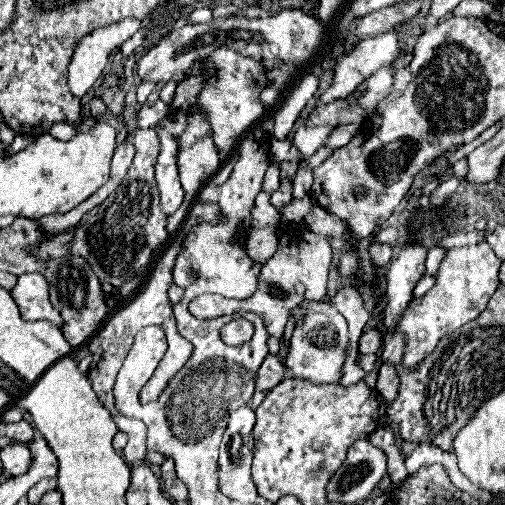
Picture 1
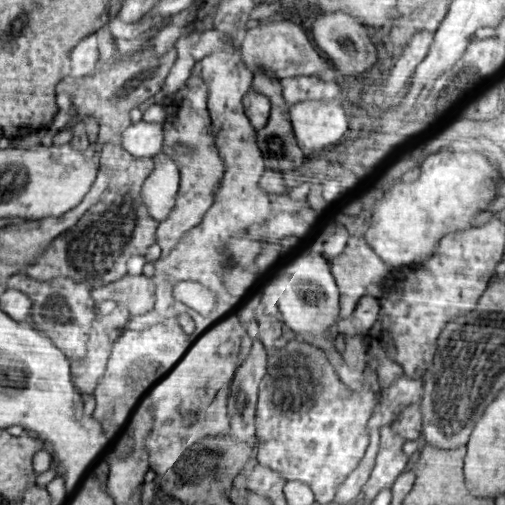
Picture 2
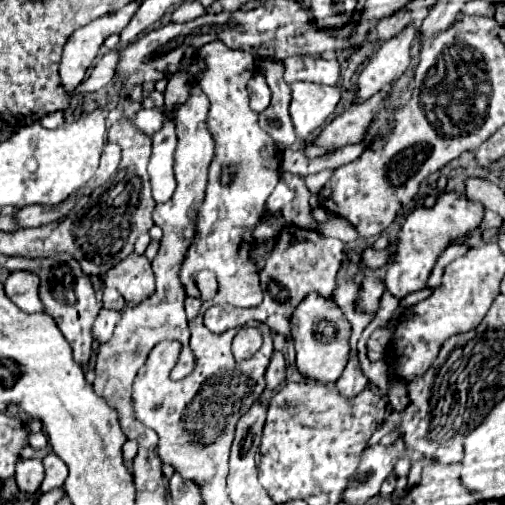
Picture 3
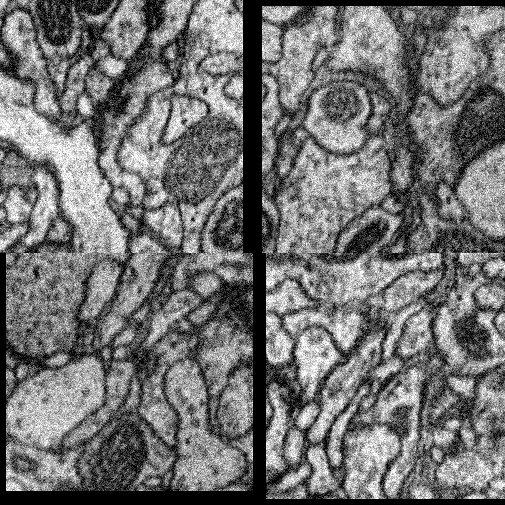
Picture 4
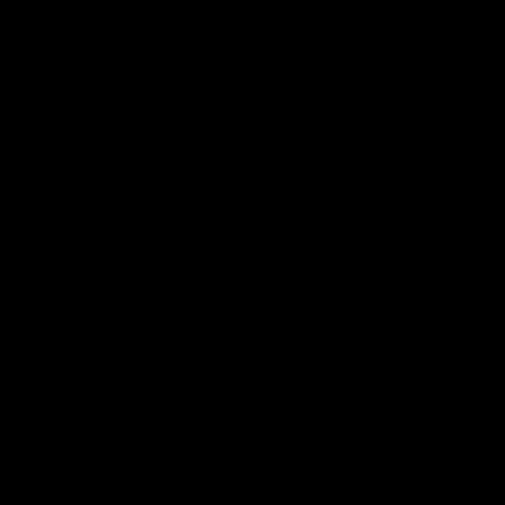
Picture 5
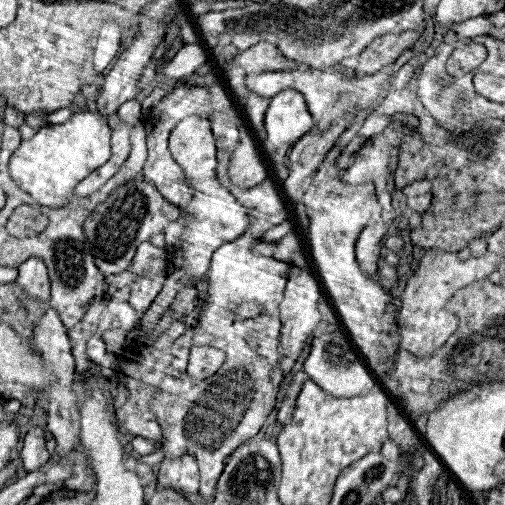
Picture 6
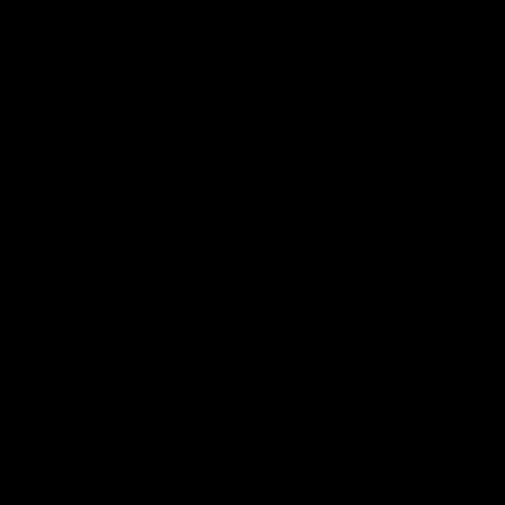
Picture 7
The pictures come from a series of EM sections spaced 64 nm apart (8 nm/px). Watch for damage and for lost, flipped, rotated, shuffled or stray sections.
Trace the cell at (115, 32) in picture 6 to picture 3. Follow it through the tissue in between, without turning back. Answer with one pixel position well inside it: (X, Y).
(81, 51)

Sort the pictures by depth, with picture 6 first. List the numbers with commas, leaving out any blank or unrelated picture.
6, 4, 1, 3, 2

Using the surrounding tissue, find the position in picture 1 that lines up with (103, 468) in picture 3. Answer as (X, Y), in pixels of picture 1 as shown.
(92, 459)

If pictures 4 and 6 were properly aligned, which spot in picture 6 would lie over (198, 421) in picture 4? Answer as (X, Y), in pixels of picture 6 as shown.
(204, 177)

